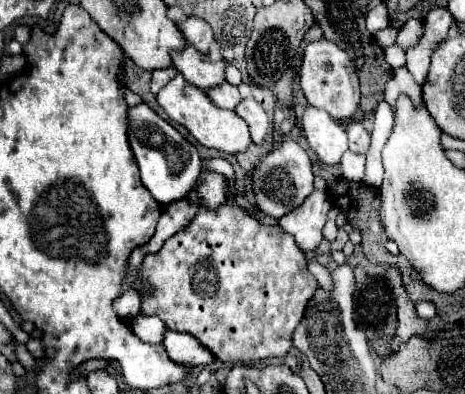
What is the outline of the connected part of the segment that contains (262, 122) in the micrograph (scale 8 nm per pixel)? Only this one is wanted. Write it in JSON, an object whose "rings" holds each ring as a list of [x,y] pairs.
{"rings":[[[244,96],[242,102],[238,104],[236,114],[242,116],[248,122],[252,142],[254,144],[264,144],[264,138],[266,138],[266,132],[268,132],[268,126],[270,126],[264,108],[252,96]]]}

